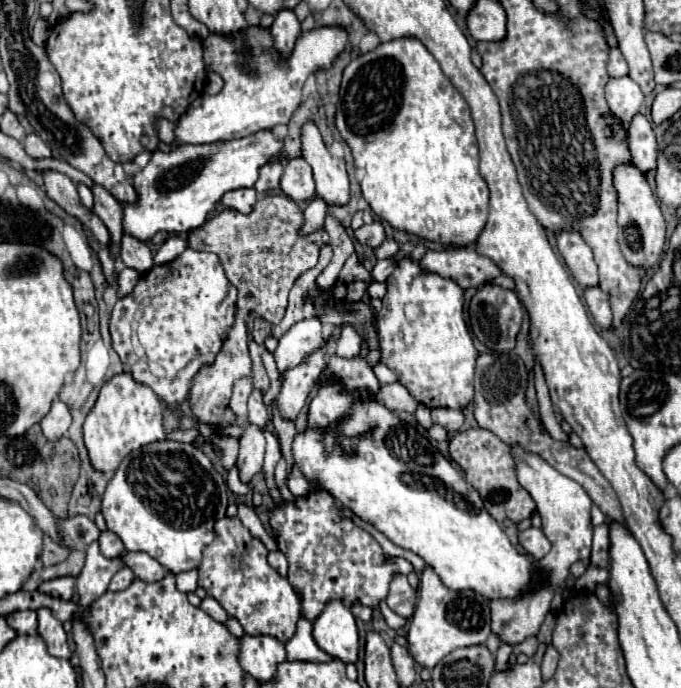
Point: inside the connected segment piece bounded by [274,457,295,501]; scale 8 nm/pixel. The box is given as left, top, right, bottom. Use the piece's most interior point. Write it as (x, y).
(280, 476)

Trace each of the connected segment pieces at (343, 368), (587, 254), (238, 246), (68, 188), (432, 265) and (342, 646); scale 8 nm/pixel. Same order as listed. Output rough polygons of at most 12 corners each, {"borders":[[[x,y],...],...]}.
{"borders":[[[369,343],[353,359],[327,361],[327,375],[339,375],[347,391],[367,387],[379,391],[379,381],[367,363]],[[579,231],[557,249],[581,287],[597,285],[593,251]],[[267,195],[187,235],[219,255],[239,309],[279,325],[325,229]],[[39,171],[49,199],[107,245],[107,227],[59,171]],[[473,247],[429,249],[427,271],[459,279],[463,289],[503,275]],[[327,603],[313,623],[315,643],[355,663],[359,633],[349,607]]]}

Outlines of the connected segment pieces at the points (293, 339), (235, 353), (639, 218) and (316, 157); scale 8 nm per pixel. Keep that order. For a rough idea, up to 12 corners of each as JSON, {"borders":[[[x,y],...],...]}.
{"borders":[[[317,317],[295,323],[273,353],[279,373],[323,349]],[[237,317],[223,351],[195,377],[191,415],[235,425],[233,385],[251,377],[247,327]],[[633,163],[613,169],[619,245],[647,271],[665,245],[665,219]],[[313,121],[301,127],[301,157],[327,205],[349,201],[345,161],[333,159]]]}

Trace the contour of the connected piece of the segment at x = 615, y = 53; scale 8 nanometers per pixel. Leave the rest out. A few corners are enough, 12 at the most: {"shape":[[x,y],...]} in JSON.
{"shape":[[617,47],[609,49],[609,77],[625,77],[627,61]]}

